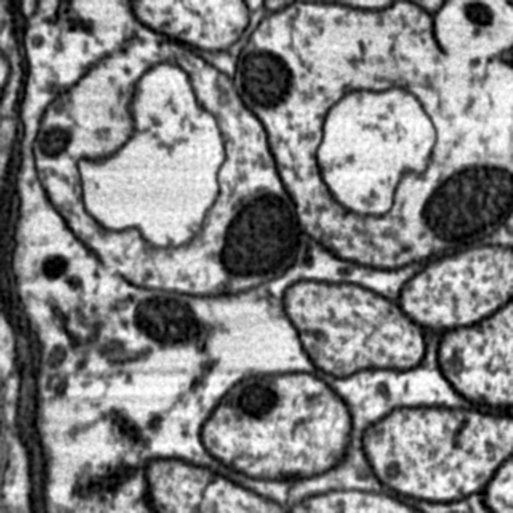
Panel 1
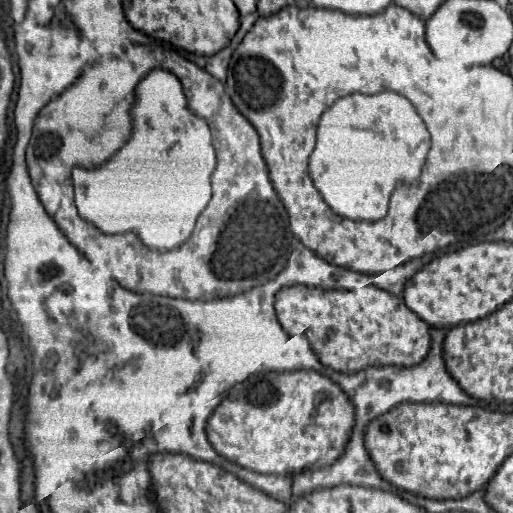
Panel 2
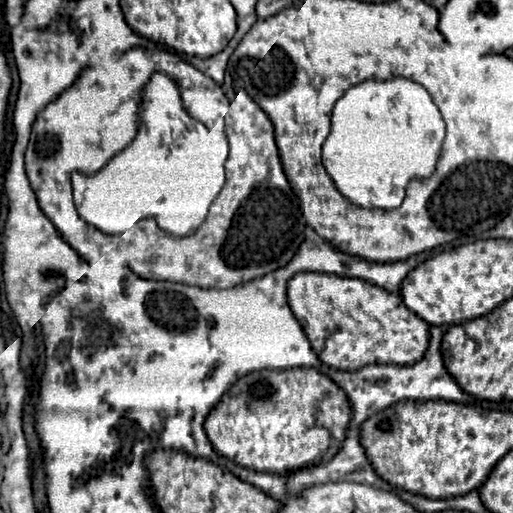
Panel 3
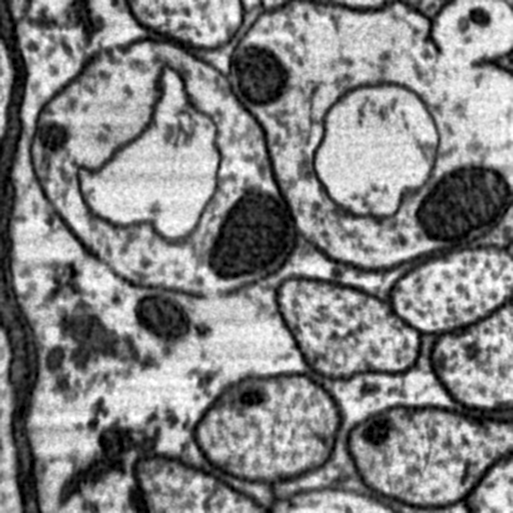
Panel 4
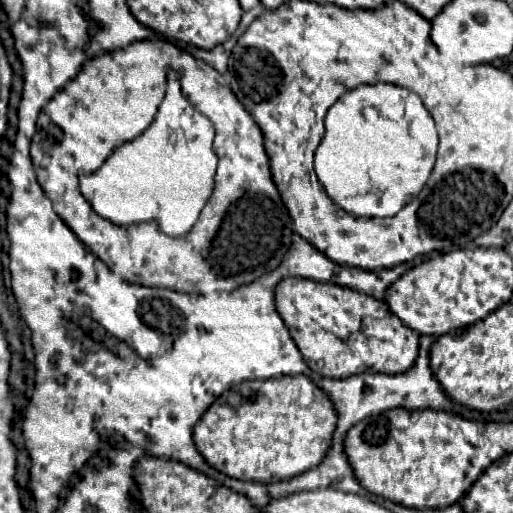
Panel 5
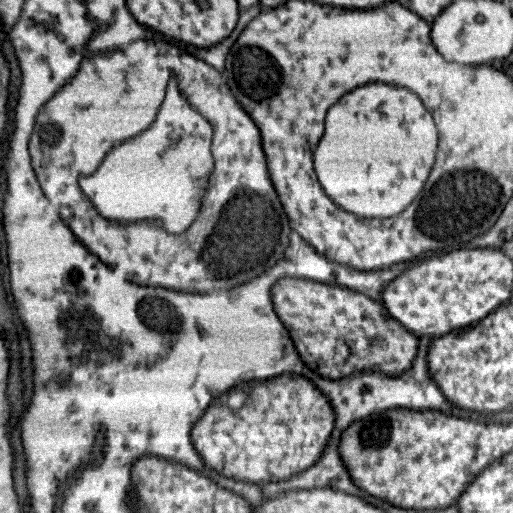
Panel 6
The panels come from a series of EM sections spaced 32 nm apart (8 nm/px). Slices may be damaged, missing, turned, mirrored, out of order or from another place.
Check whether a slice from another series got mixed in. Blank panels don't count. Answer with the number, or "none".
none

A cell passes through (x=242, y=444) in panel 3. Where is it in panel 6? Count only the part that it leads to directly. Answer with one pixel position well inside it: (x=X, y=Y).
(x=283, y=429)

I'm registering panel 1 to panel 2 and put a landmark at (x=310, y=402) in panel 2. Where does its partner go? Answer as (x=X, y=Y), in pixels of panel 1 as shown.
(x=303, y=407)

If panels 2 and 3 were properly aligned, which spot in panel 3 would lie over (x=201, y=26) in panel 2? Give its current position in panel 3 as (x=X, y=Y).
(x=201, y=29)

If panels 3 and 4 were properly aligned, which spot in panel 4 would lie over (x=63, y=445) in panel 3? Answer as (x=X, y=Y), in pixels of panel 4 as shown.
(x=56, y=453)

